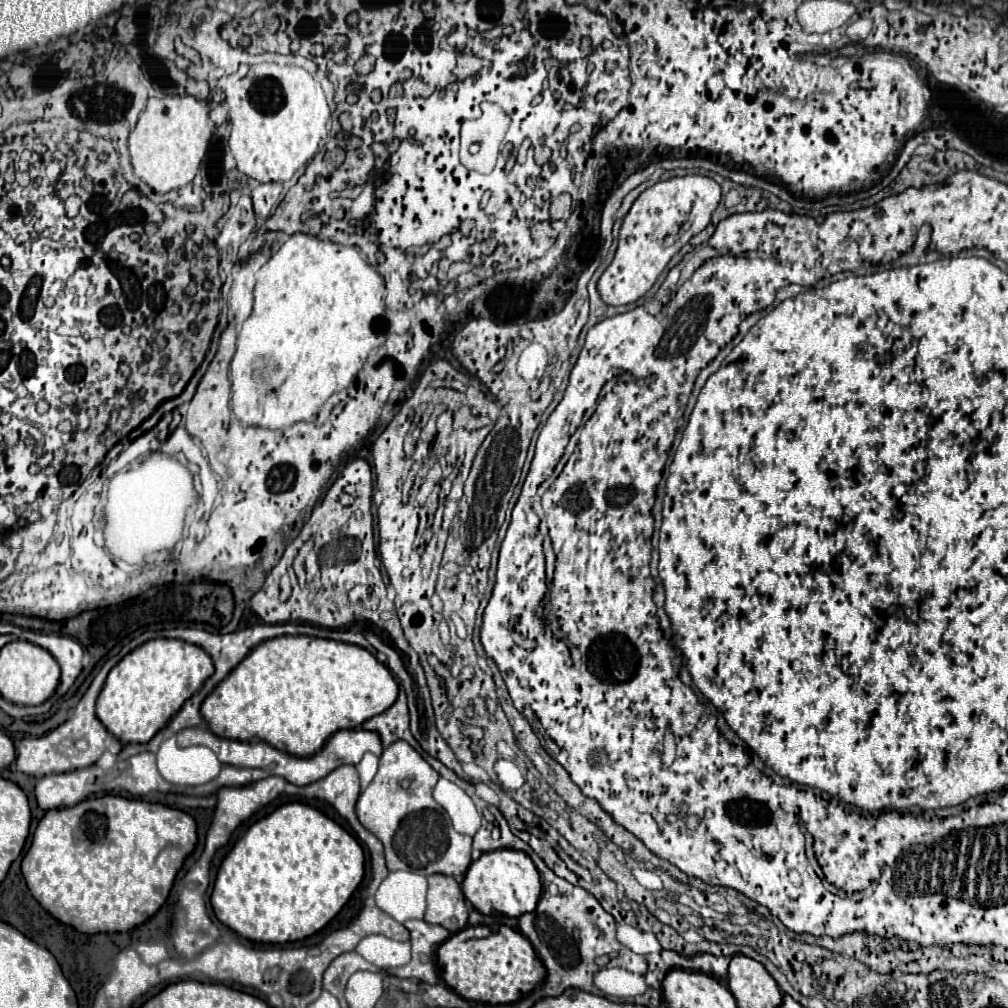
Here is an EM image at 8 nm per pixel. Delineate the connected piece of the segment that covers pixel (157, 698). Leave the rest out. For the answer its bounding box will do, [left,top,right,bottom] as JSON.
[97,640,213,744]

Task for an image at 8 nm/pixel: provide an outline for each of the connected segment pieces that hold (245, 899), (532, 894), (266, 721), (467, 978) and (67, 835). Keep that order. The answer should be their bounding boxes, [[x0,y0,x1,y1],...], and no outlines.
[[211,804,365,944],[463,850,543,918],[201,636,397,758],[437,926,547,1004],[21,796,197,934]]

